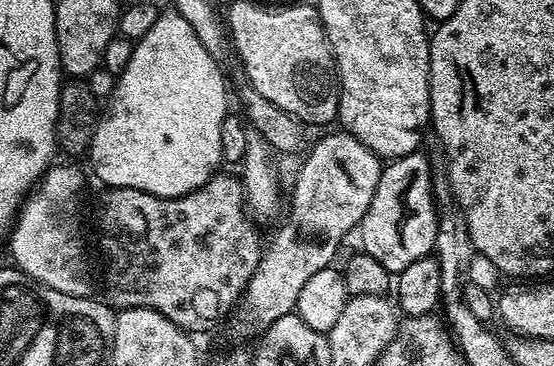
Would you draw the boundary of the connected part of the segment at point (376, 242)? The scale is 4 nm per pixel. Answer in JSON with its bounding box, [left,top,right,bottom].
[360,151,439,275]

